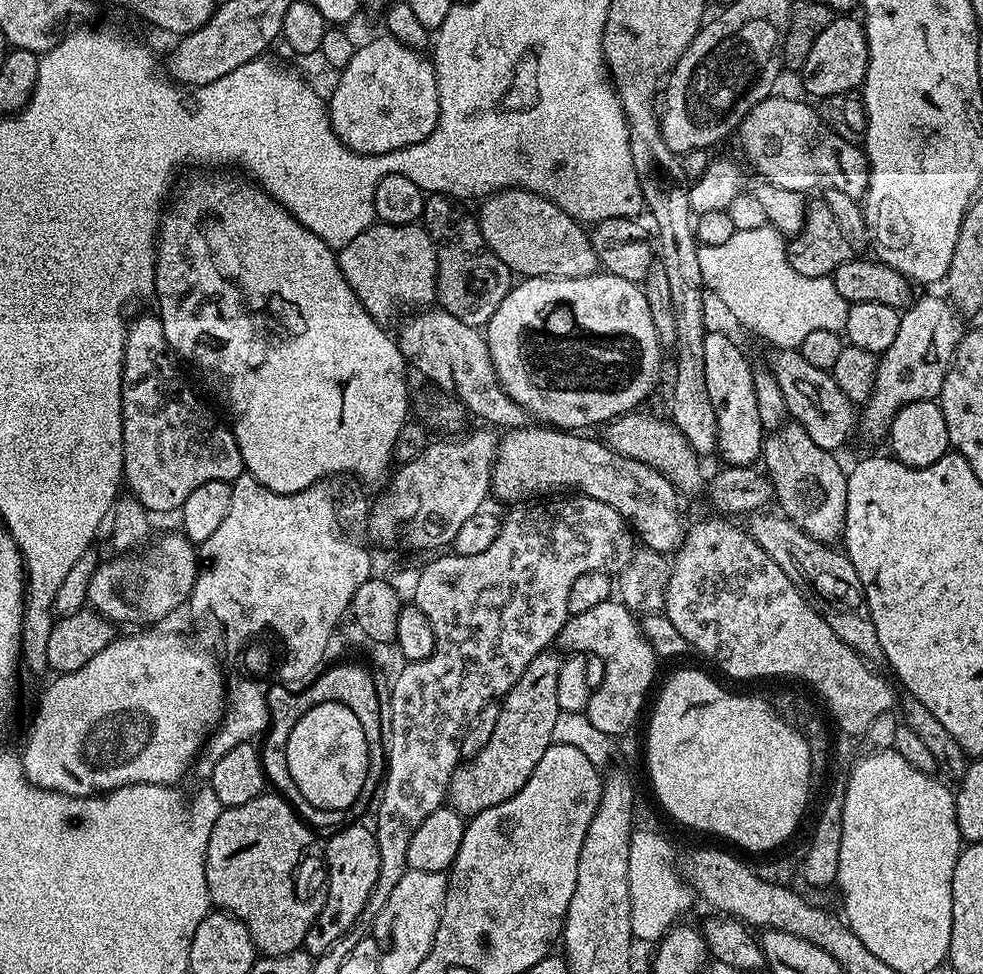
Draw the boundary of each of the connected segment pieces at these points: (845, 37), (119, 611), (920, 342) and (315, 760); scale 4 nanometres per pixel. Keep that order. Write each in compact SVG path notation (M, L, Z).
M840 14L832 19L826 30L822 30L822 34L818 34L798 76L804 79L804 88L813 98L855 93L863 85L867 65L868 43L863 23L857 17L855 20L852 14Z
M164 536L140 560L140 577L135 580L128 576L124 564L116 560L113 564L101 563L96 569L94 578L90 578L88 591L89 609L95 610L101 616L113 622L120 622L124 616L124 600L136 612L149 616L152 620L160 620L171 612L176 612L187 605L196 581L198 567L198 552L187 536Z
M943 295L940 296L924 296L920 301L917 299L909 303L903 309L898 322L898 334L894 343L885 352L879 353L872 393L868 395L862 408L862 424L864 420L870 431L887 429L892 423L892 415L903 404L936 400L939 397L956 347L966 331L966 325L960 321L962 316L956 305Z
M324 704L324 708L316 708L316 712L308 712L304 720L294 722L292 744L288 744L288 764L292 764L292 777L304 796L312 800L312 804L322 806L322 810L335 810L351 806L364 788L368 777L368 747L364 724L357 722L356 716L348 712L348 708L336 708L336 704Z

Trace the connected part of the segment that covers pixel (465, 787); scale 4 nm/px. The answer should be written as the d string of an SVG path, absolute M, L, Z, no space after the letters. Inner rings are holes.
M545 650L539 652L526 666L522 678L514 682L514 686L505 692L499 701L500 713L498 726L494 726L494 734L490 734L490 742L482 746L477 756L465 759L454 770L452 780L448 784L447 803L465 817L471 818L482 810L490 810L490 806L498 806L506 802L534 774L534 766L546 754L553 744L554 722L558 722L561 711L558 706L558 672L562 656L559 651Z

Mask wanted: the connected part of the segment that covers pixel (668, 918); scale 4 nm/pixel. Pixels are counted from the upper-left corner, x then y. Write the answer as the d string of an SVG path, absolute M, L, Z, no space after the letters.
M650 830L633 831L630 842L627 882L630 885L631 930L637 941L657 943L676 923L676 918L686 911L694 893L674 866L669 842Z

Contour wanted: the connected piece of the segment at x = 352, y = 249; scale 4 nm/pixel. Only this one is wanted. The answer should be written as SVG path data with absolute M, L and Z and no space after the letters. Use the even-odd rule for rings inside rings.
M373 222L369 228L362 230L362 234L358 234L358 238L354 238L354 242L339 249L338 263L358 302L362 302L364 309L382 326L389 326L388 324L392 323L395 325L401 319L400 311L403 308L420 310L436 300L436 243L419 223Z

